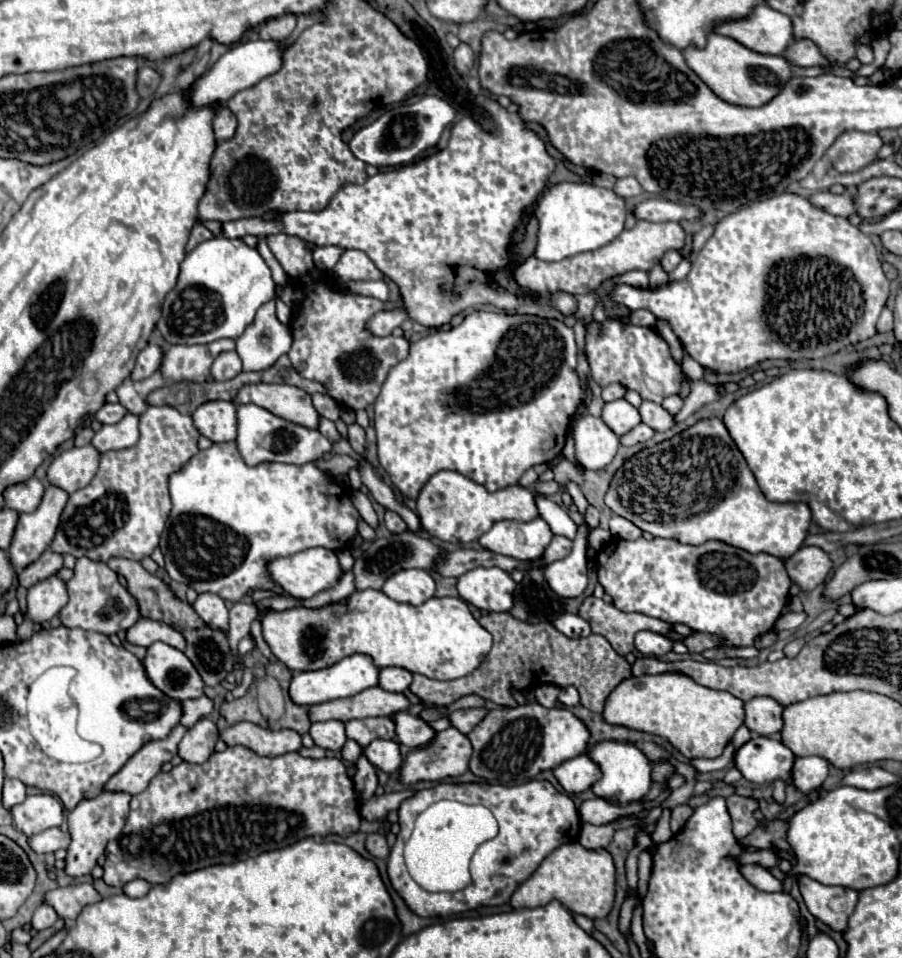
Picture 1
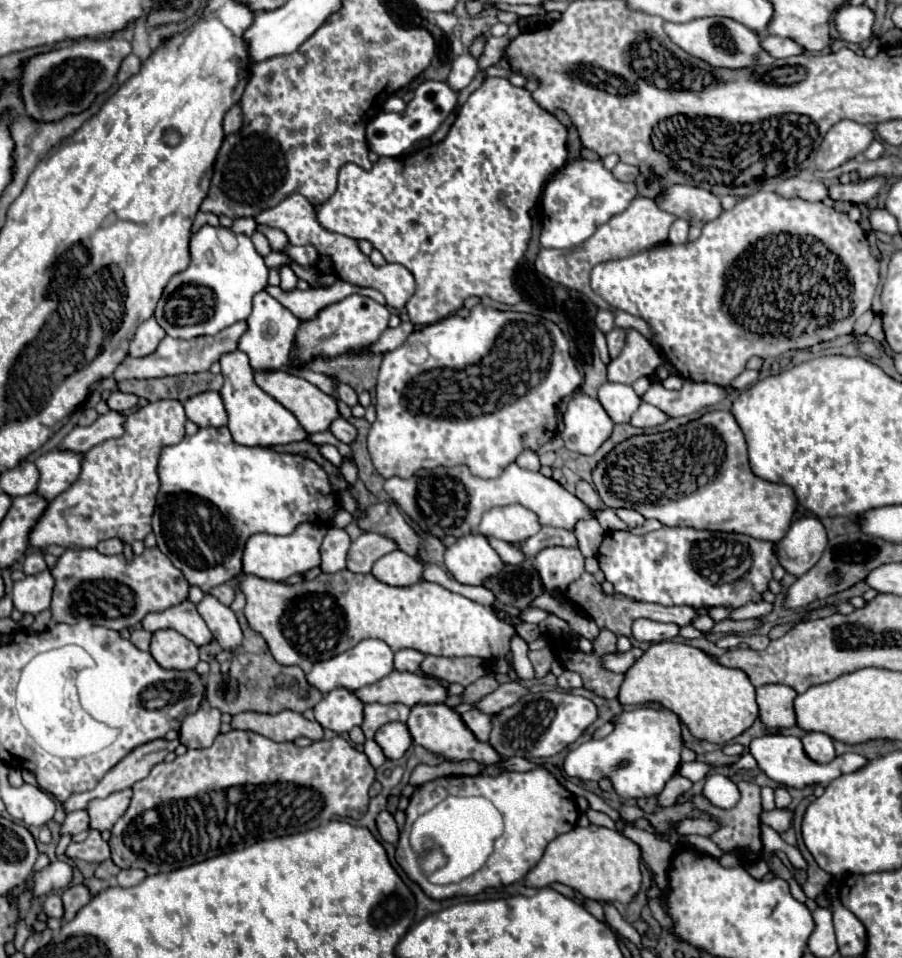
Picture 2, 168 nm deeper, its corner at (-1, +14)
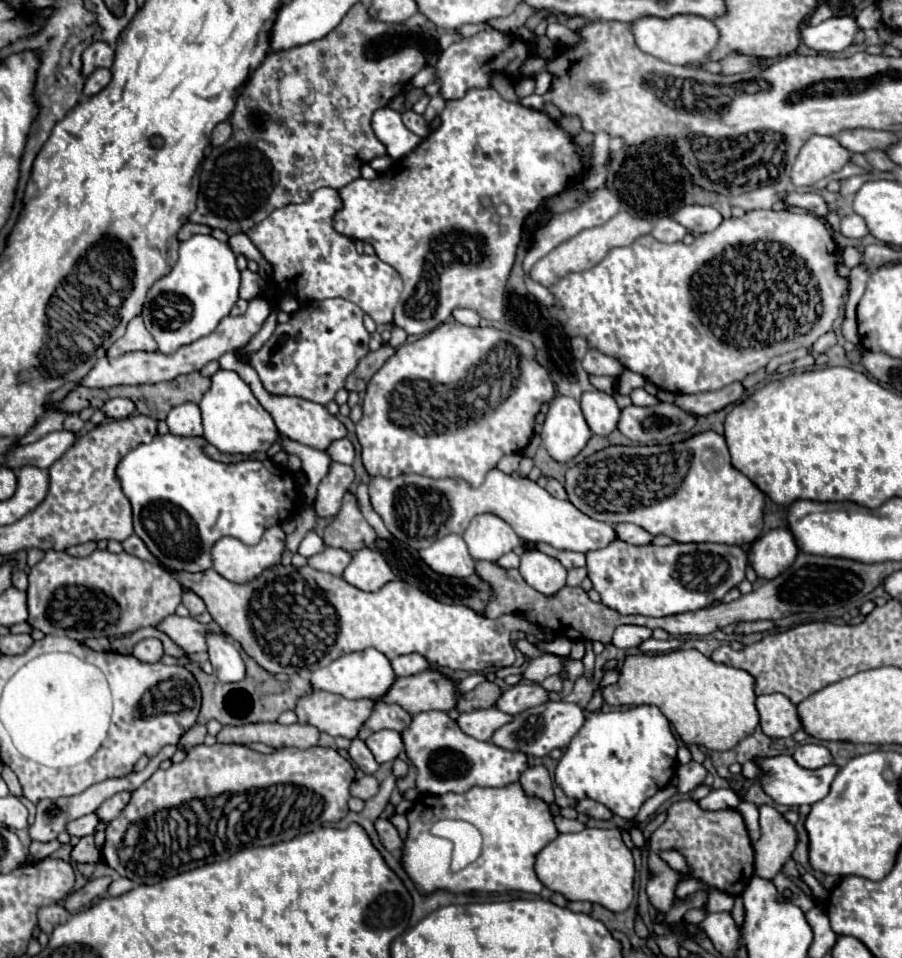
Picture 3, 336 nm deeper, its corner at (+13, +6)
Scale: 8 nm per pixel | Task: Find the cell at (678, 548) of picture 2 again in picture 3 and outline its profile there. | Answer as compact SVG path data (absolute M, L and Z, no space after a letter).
M613 541L613 545L605 549L597 549L593 553L587 553L587 573L593 583L593 589L601 595L601 603L615 609L621 615L647 615L647 617L667 617L667 615L677 615L677 613L687 613L687 611L697 611L703 607L709 607L717 601L723 599L723 595L731 589L737 587L745 579L745 567L747 567L747 553L741 547L735 545L719 545L719 543L673 543L669 547L659 547L659 545L629 545L625 541Z

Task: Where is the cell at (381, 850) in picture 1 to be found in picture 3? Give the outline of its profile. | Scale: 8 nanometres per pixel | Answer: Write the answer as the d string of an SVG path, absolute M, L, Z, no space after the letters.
M377 819L375 827L377 827L381 843L385 845L387 851L399 851L399 849L403 849L403 839L399 837L399 833L397 833L397 829L395 829L395 825L391 821Z

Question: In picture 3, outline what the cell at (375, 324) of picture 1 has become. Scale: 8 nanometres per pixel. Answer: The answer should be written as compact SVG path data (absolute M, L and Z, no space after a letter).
M323 299L299 307L287 323L277 325L273 335L263 343L263 347L249 357L249 365L257 371L263 387L271 395L301 397L319 405L327 405L329 401L333 401L335 393L345 387L345 379L367 353L369 353L369 333L363 327L361 309L345 299Z

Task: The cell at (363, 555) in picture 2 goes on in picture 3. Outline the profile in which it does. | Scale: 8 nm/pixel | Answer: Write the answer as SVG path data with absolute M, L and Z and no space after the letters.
M325 547L321 553L309 557L307 563L309 563L309 567L313 567L317 571L325 571L325 573L331 573L331 575L341 575L345 565L349 565L349 557L351 557L351 553L347 553L343 549Z

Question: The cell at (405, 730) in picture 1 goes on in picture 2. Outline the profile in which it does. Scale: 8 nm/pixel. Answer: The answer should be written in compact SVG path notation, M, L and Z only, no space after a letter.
M415 705L411 707L409 719L407 719L407 729L413 737L413 741L437 755L445 755L451 761L463 761L463 759L475 759L485 767L485 775L497 775L501 773L495 765L499 763L499 755L495 753L495 749L491 749L491 745L475 741L473 733L463 725L461 717L447 705Z

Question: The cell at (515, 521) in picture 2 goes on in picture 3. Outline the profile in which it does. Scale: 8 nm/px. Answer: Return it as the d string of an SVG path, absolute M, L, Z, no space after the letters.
M483 513L475 515L463 533L469 555L479 561L497 561L501 555L519 547L519 537L513 529L497 515Z

